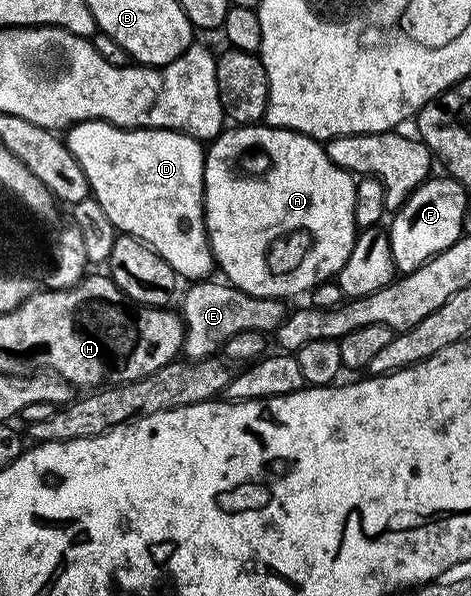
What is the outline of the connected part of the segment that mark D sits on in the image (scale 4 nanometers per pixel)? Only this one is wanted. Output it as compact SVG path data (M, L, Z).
M77 121L67 130L66 144L117 234L145 241L185 282L213 276L204 222L206 149L197 138L177 129L123 129L108 121Z

